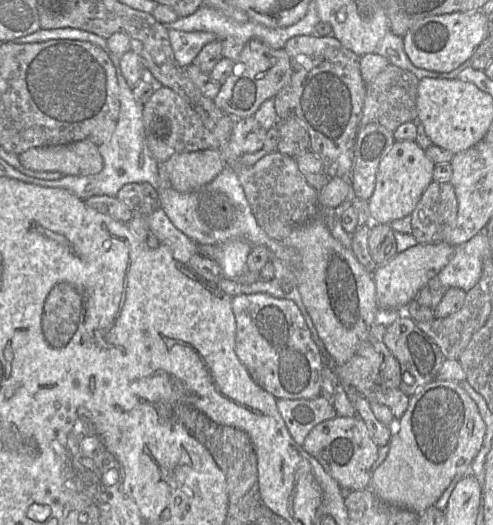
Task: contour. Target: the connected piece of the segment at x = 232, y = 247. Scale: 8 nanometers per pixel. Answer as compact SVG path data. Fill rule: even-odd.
M230 240L216 245L215 261L222 269L223 277L235 279L247 271L246 260L252 246L245 240Z

